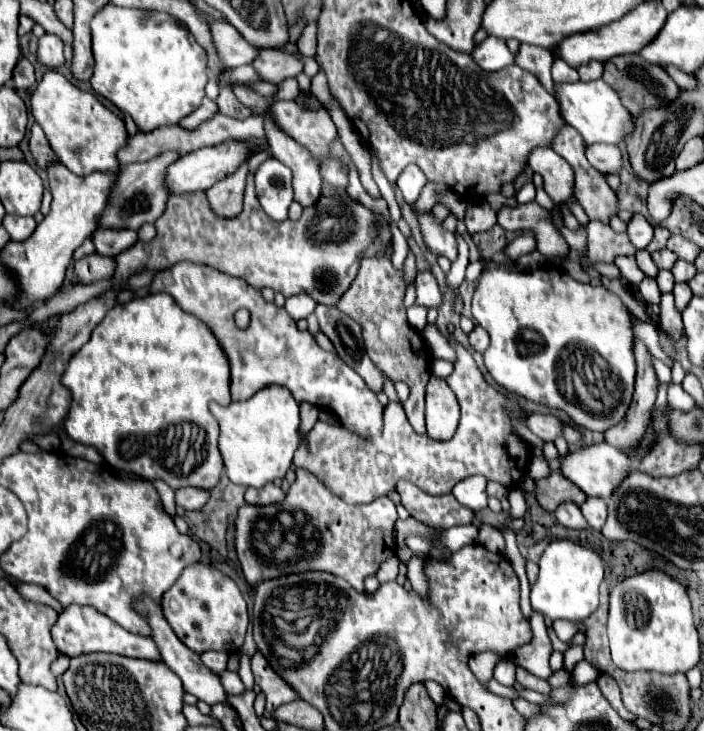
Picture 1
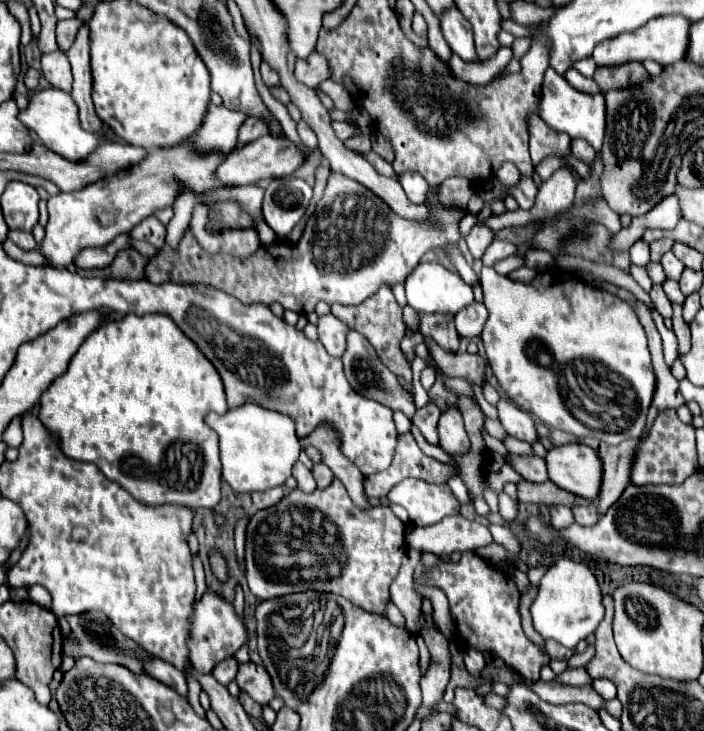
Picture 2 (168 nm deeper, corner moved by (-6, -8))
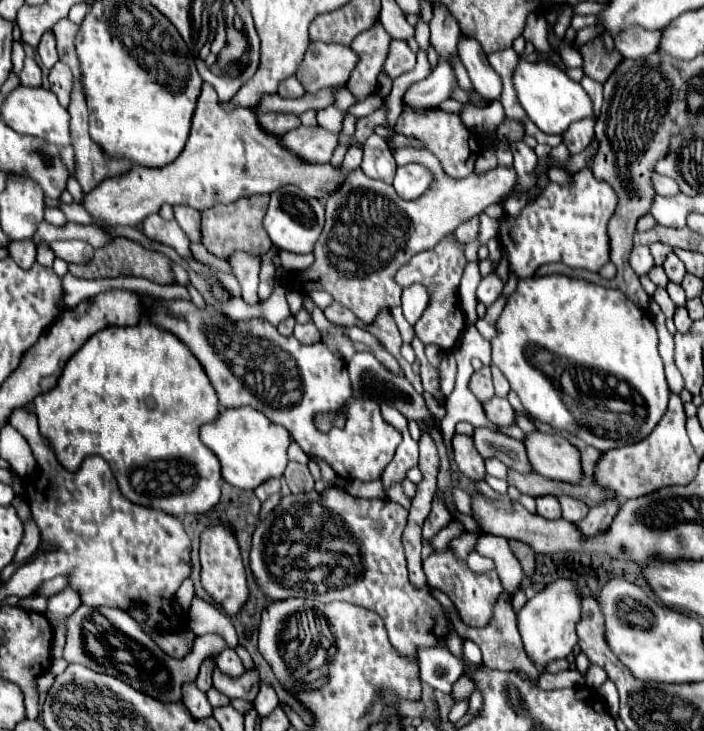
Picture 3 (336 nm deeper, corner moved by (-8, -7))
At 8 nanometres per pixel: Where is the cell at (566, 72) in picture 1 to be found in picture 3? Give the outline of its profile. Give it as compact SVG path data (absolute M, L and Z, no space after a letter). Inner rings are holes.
M583 77L581 87L583 87L583 89L585 89L585 93L593 99L593 107L595 107L595 111L599 113L601 103L603 103L603 87L601 87L601 83L597 83L597 81L589 79L589 77Z

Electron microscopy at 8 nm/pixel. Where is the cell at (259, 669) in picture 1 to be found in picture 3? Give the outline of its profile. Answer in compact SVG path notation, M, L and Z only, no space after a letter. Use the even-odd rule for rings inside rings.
M219 667L213 669L213 687L217 691L221 691L223 695L227 695L229 699L239 697L239 699L253 701L255 695L257 695L257 691L259 691L257 683L259 683L257 671L245 671L241 677L231 679L231 677L223 675Z

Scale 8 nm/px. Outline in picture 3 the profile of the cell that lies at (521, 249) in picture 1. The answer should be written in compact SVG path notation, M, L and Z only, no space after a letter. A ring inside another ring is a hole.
M487 275L481 283L479 283L479 289L477 289L477 297L479 301L489 307L497 301L497 297L501 295L501 289L503 289L503 283L497 275Z

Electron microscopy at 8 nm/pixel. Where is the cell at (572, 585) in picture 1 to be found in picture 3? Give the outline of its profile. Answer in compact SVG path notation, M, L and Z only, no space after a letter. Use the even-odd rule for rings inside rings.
M557 579L523 605L523 609L517 615L517 629L523 641L525 655L533 665L537 665L537 669L545 669L549 661L565 659L573 651L577 643L575 625L579 617L581 617L581 599L575 583L569 579Z

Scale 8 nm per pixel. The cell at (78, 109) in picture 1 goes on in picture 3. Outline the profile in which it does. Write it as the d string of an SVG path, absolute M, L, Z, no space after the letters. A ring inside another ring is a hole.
M19 85L17 89L13 89L1 105L1 121L5 121L7 127L11 127L13 131L17 131L21 135L33 135L33 137L45 139L47 143L59 145L59 147L71 145L71 139L69 139L69 113L67 113L67 109L63 109L59 105L55 93L47 91L43 87L35 89L35 87Z

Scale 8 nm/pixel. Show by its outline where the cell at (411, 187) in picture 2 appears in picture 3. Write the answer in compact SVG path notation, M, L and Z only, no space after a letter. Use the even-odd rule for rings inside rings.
M409 163L397 169L393 187L403 199L417 199L433 185L433 173L421 163Z

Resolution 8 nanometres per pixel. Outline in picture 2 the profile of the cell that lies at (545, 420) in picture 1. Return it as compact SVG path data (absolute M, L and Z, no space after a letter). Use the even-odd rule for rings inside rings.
M499 400L497 410L499 410L499 420L501 420L501 424L503 424L503 428L507 430L509 436L515 436L515 438L525 440L529 444L539 440L535 422L533 422L533 418L527 412L519 410L509 400Z

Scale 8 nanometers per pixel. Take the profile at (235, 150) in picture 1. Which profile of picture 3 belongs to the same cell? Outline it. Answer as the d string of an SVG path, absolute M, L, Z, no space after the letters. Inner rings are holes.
M297 127L281 137L287 149L309 163L329 163L335 147L339 145L339 133L331 133L323 127Z

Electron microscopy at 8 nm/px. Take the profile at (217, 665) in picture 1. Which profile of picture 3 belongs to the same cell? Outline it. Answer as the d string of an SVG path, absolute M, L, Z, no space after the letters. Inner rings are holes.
M223 649L223 651L217 655L215 665L217 665L223 673L227 673L229 677L239 677L239 675L245 671L239 655L237 655L235 651L231 651L231 649Z

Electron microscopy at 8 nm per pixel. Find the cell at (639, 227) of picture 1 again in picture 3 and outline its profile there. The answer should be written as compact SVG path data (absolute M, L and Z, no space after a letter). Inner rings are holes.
M633 247L629 255L629 265L633 267L637 275L647 275L649 269L653 267L653 257L651 257L649 247Z

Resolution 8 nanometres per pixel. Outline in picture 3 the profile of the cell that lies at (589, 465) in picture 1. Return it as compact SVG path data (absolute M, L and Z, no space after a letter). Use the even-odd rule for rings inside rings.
M535 429L531 433L525 433L523 445L535 473L553 481L581 481L583 475L579 451L567 439Z

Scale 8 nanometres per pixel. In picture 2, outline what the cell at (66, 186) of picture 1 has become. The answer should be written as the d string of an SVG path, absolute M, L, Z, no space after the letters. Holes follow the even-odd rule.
M173 146L169 150L149 150L147 158L111 178L103 178L103 180L97 180L77 192L59 192L57 196L51 196L47 200L47 208L49 208L49 222L47 222L47 228L45 228L45 238L43 238L43 244L41 248L37 248L45 260L47 260L47 266L53 266L53 268L67 268L75 262L75 256L83 250L83 248L89 248L89 246L105 246L109 244L111 240L115 240L115 236L119 234L127 234L131 232L131 228L135 224L139 224L143 218L151 216L157 208L167 208L173 204L175 196L177 196L177 188L179 184L183 186L189 186L193 188L195 192L205 192L205 190L211 190L211 188L221 188L221 186L227 186L227 184L221 184L219 180L215 180L215 168L217 164L223 160L223 154L209 154L209 156L199 156L195 154L189 146Z

